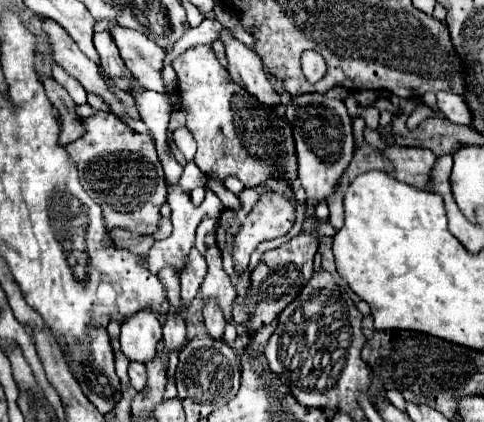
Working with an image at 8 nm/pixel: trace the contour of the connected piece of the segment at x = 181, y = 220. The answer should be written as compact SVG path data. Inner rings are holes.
M179 184L167 186L167 202L169 202L169 206L171 206L173 234L171 234L167 240L155 242L153 248L149 250L149 254L147 254L147 262L150 272L153 274L157 274L161 268L167 266L167 264L175 266L177 270L183 270L185 260L187 260L187 254L189 254L189 250L191 250L193 244L195 244L195 230L197 230L197 226L203 222L203 218L215 218L215 216L221 212L221 208L223 208L221 200L219 200L211 190L207 190L205 200L203 200L199 206L195 206L195 204L191 202L191 194L185 192Z

